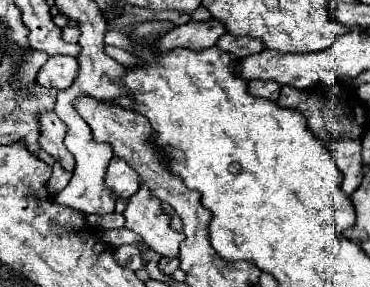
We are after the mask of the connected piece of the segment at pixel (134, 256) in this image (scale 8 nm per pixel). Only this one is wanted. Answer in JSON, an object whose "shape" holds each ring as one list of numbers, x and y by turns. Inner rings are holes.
{"shape":[[122,245,120,248,116,248,116,258,118,258,120,266,129,270,137,271,146,268,146,256,140,246]]}

